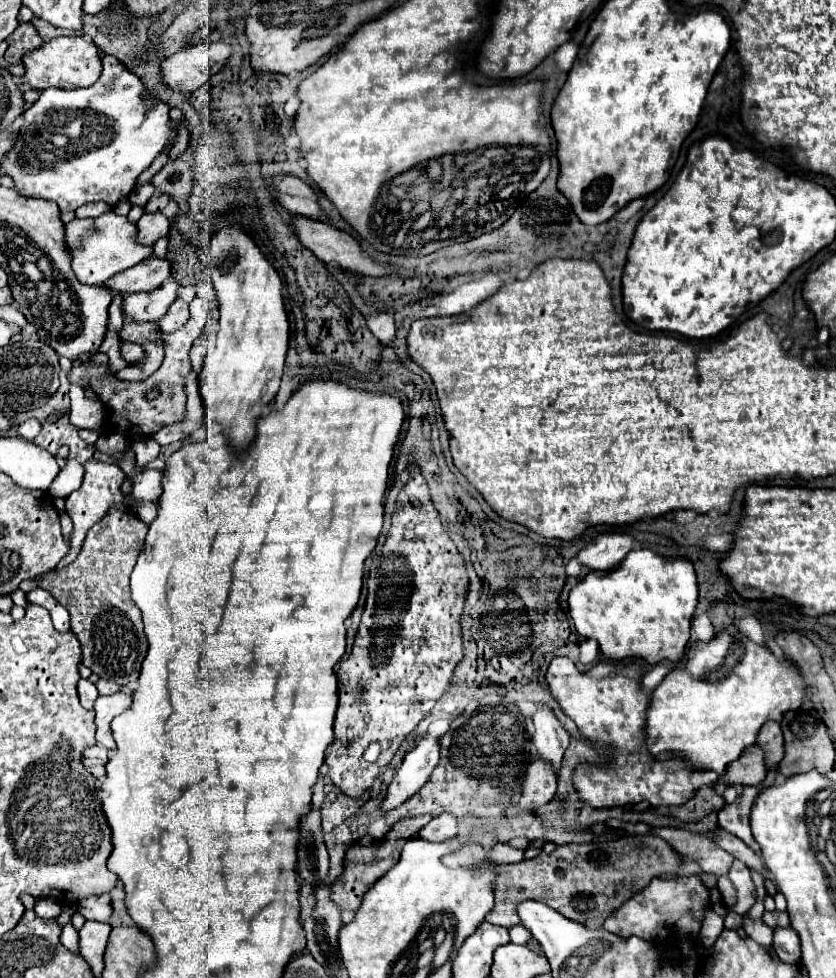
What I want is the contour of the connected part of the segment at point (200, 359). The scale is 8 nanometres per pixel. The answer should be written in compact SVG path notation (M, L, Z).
M200 343L192 345L192 367L194 367L196 375L202 373L202 367L204 367L204 359L206 359L206 355L208 355L208 349L206 349L204 345L200 345Z

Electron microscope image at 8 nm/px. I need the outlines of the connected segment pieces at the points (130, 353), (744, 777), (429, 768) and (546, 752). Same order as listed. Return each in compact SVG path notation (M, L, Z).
M122 341L120 343L120 351L122 351L122 357L128 365L140 365L144 361L144 349L142 345L138 343L128 343L128 341Z
M758 745L748 747L742 757L734 763L728 765L726 775L720 777L722 783L726 785L760 785L766 777L768 769L766 769L766 755L762 753L762 749Z
M428 733L422 741L412 749L406 757L402 767L398 769L394 781L388 787L384 809L394 809L410 799L430 777L434 767L440 761L440 737Z
M536 703L536 707L538 709L536 709L534 717L532 717L532 723L534 723L532 741L534 741L536 749L538 749L538 753L542 757L550 759L554 769L558 771L570 737L568 737L566 729L564 729L562 721L554 715L554 711L548 705Z

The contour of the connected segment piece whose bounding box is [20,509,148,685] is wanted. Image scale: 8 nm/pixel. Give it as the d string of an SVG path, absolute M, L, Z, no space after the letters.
M110 509L110 513L88 531L74 563L50 571L40 583L30 579L20 585L24 593L36 585L48 589L70 613L70 627L82 645L82 663L102 679L120 685L132 685L138 681L148 651L140 609L130 599L130 573L136 565L146 533L148 525L138 515Z

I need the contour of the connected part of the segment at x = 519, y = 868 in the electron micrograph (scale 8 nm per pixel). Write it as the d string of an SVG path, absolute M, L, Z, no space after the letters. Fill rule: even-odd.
M630 835L630 837L620 837L616 841L608 841L608 843L570 843L570 845L558 845L554 849L554 853L546 855L540 853L534 859L524 859L520 863L512 863L512 865L498 865L498 883L494 889L494 897L496 897L496 905L494 909L486 915L486 921L508 928L508 925L515 925L515 921L520 921L518 916L518 905L522 901L538 901L544 903L552 909L556 909L558 913L562 913L564 917L570 917L574 921L580 921L582 925L590 927L590 929L598 929L602 927L604 917L618 909L626 899L630 899L636 891L644 889L654 877L660 875L696 875L702 879L702 883L708 885L708 889L716 887L716 877L702 873L702 869L698 869L698 863L692 859L682 857L680 853L674 853L674 847L670 847L664 839L660 839L658 835Z

